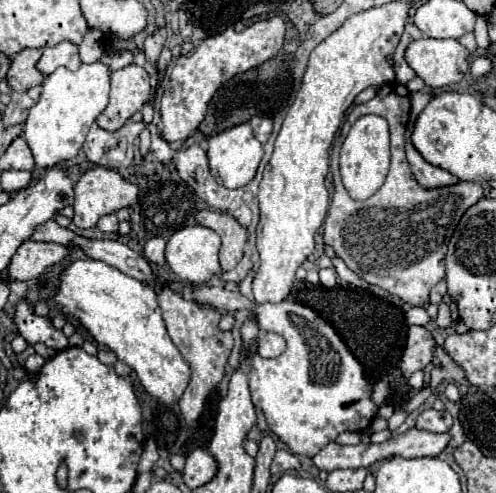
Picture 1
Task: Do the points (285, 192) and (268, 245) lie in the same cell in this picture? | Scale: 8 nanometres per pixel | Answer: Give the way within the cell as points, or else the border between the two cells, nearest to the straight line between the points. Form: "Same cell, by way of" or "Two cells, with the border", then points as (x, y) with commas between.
Same cell, by way of (282, 222)

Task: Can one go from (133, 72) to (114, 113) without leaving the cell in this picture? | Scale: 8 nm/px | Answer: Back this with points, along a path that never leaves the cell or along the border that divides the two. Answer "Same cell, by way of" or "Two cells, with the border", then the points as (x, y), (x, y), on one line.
Same cell, by way of (113, 112)

